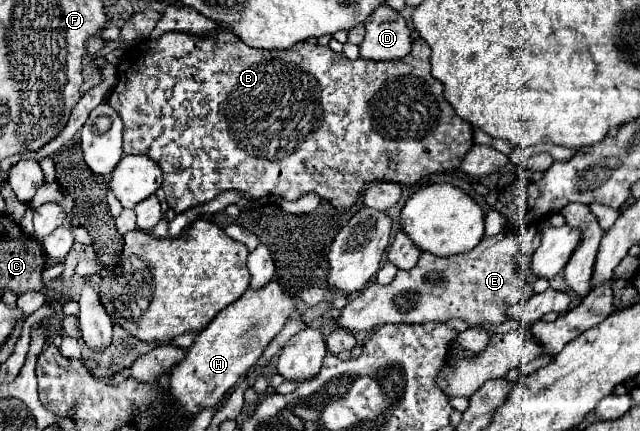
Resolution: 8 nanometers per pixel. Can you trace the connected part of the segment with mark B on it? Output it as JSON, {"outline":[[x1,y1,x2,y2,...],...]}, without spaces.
{"outline":[[217,26,213,34,195,36,187,32,169,32,157,38,155,42,143,42,125,50,119,62,119,82,113,88,107,100,117,114,121,116,125,130,123,130,123,148,125,154,145,152,149,154,163,170,163,190,167,196,169,206,181,214,183,210,205,204,213,200,223,190,243,190,253,198,261,198,267,194,281,194,287,200,295,200,305,192,317,192,319,196,327,198,335,208,347,210,351,208,363,190,365,182,385,180,385,182,399,182,399,184,413,184,419,182,423,176,443,170,455,170,461,166,465,154,473,146,473,124,459,118,453,106,443,96,443,84,431,76,429,70,429,46,417,38,413,40,411,52,405,58,389,60,389,62,375,62,375,60,349,60,345,56,335,54,329,46,299,42,297,48,291,50,255,50,249,48,233,30]]}

